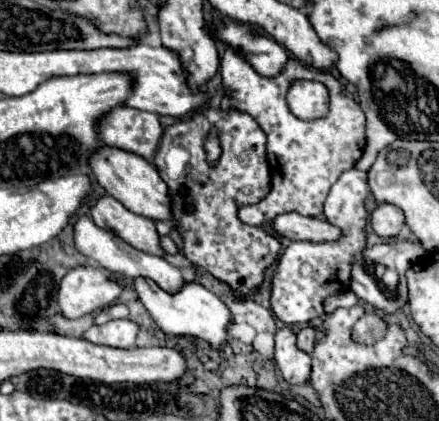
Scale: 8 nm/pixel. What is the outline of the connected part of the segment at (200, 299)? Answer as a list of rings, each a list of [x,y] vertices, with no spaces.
[[[137,278],[133,284],[135,284],[135,290],[141,296],[143,306],[147,308],[147,312],[153,316],[153,320],[157,322],[157,326],[165,334],[195,336],[195,338],[201,338],[201,340],[209,342],[209,346],[215,348],[215,350],[223,350],[227,346],[227,342],[229,342],[227,326],[231,324],[231,312],[213,292],[203,288],[199,282],[187,282],[183,286],[183,290],[175,296],[163,292],[153,280]]]

